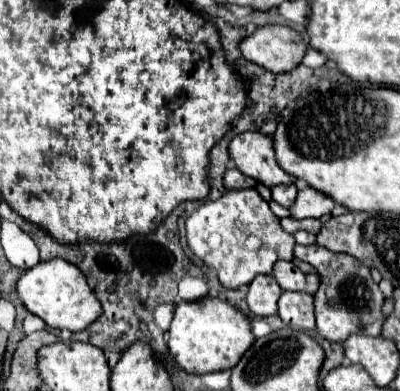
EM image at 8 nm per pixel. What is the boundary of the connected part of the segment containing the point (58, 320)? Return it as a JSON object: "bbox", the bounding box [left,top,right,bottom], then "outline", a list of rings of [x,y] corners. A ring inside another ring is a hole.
{"bbox":[16,259,102,333],"outline":[[[64,259],[40,261],[36,267],[22,273],[16,289],[26,309],[54,329],[68,329],[72,333],[82,331],[102,313],[102,307],[94,297],[92,289],[88,287],[82,271]]]}

